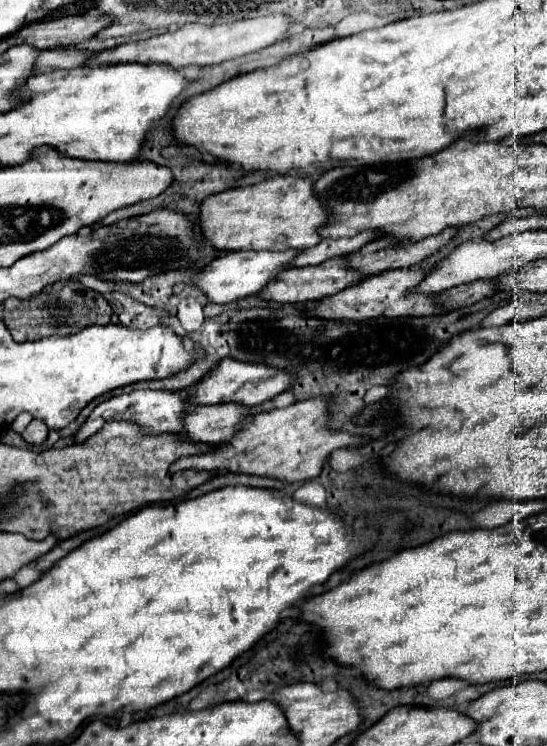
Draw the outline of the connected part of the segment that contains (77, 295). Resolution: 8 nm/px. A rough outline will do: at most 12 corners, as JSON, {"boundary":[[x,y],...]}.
{"boundary":[[73,280],[41,294],[43,308],[5,302],[15,342],[109,324],[111,306]]}

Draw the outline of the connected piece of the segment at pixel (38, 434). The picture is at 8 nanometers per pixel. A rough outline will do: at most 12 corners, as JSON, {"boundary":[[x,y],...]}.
{"boundary":[[33,422],[23,430],[29,446],[41,446],[49,428],[43,422]]}

